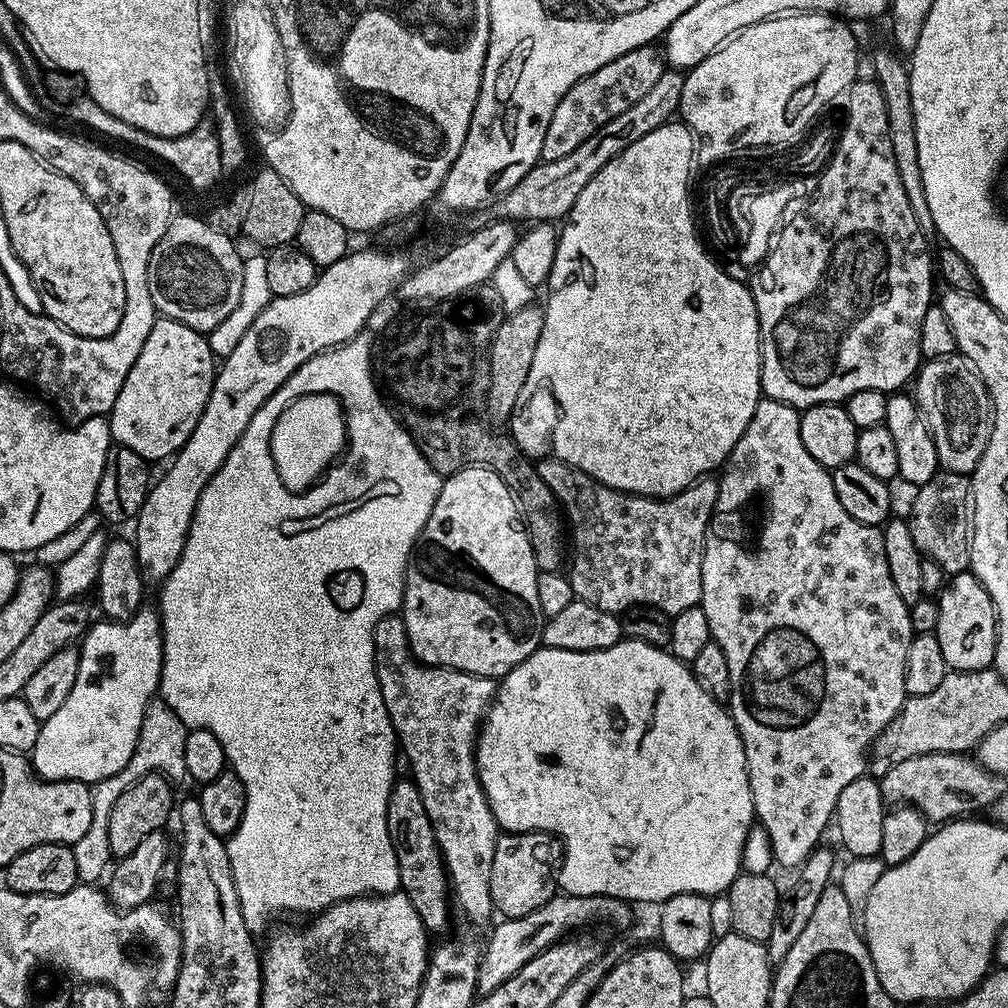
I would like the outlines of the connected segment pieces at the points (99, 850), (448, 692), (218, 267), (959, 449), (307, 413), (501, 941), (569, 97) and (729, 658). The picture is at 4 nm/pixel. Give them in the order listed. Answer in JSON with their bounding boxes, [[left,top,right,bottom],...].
[[71,698,188,885],[374,614,498,924],[150,215,244,334],[914,354,992,474],[270,394,348,492],[476,894,633,994],[541,46,666,160],[698,398,914,870]]

